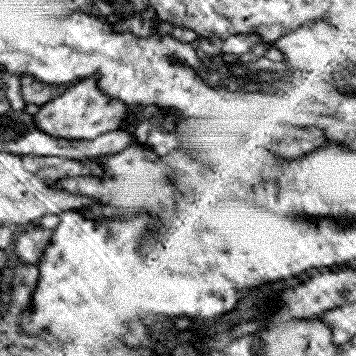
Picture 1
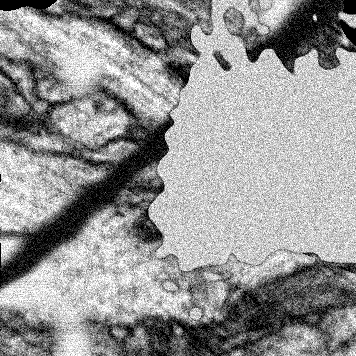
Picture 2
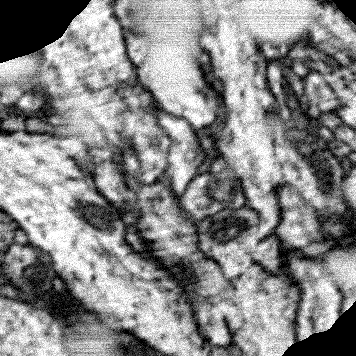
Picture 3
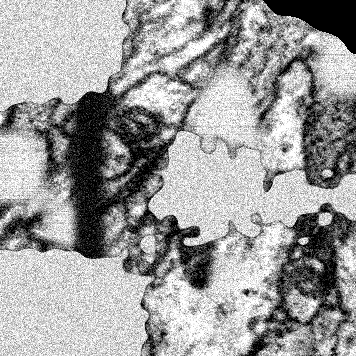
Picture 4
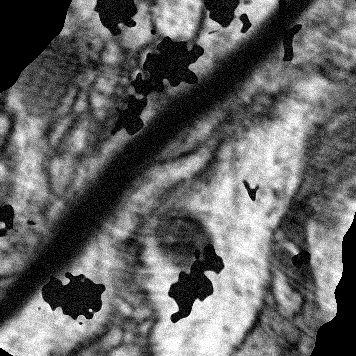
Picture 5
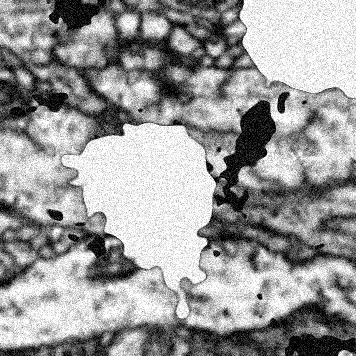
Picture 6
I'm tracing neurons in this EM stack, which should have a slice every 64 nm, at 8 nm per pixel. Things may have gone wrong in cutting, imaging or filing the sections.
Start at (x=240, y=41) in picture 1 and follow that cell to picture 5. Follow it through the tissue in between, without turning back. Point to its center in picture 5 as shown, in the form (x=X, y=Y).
(x=139, y=31)

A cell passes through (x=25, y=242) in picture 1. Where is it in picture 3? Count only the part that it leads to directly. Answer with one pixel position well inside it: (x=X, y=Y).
(x=37, y=127)

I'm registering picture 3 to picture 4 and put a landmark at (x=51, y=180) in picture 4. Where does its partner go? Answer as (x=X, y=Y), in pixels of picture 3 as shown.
(x=237, y=42)

